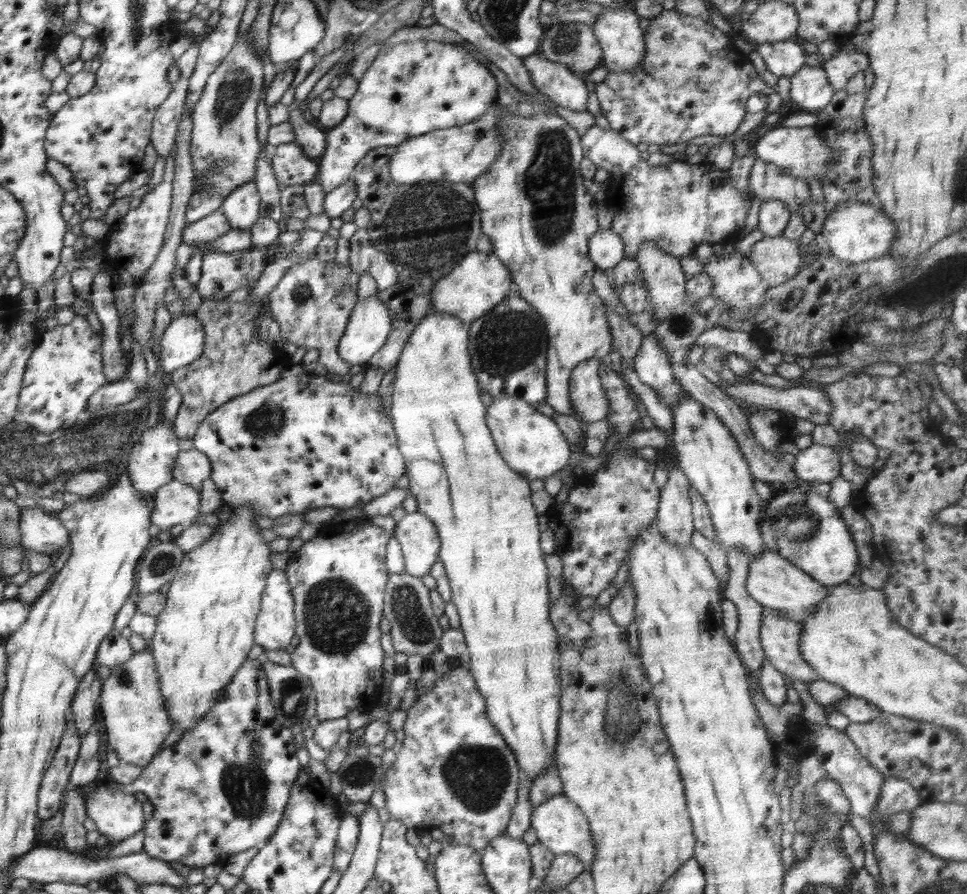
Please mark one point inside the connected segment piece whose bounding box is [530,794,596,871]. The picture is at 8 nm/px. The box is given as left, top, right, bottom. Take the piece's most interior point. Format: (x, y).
(561, 826)

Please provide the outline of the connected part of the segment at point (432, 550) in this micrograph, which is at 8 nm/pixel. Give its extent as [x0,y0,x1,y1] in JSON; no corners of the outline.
[392,510,440,578]

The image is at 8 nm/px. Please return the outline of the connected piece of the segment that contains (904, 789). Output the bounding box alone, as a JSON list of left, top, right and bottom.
[876,777,922,815]

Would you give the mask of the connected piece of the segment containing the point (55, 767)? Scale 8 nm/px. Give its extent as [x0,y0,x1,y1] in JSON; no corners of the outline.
[39,721,81,822]

